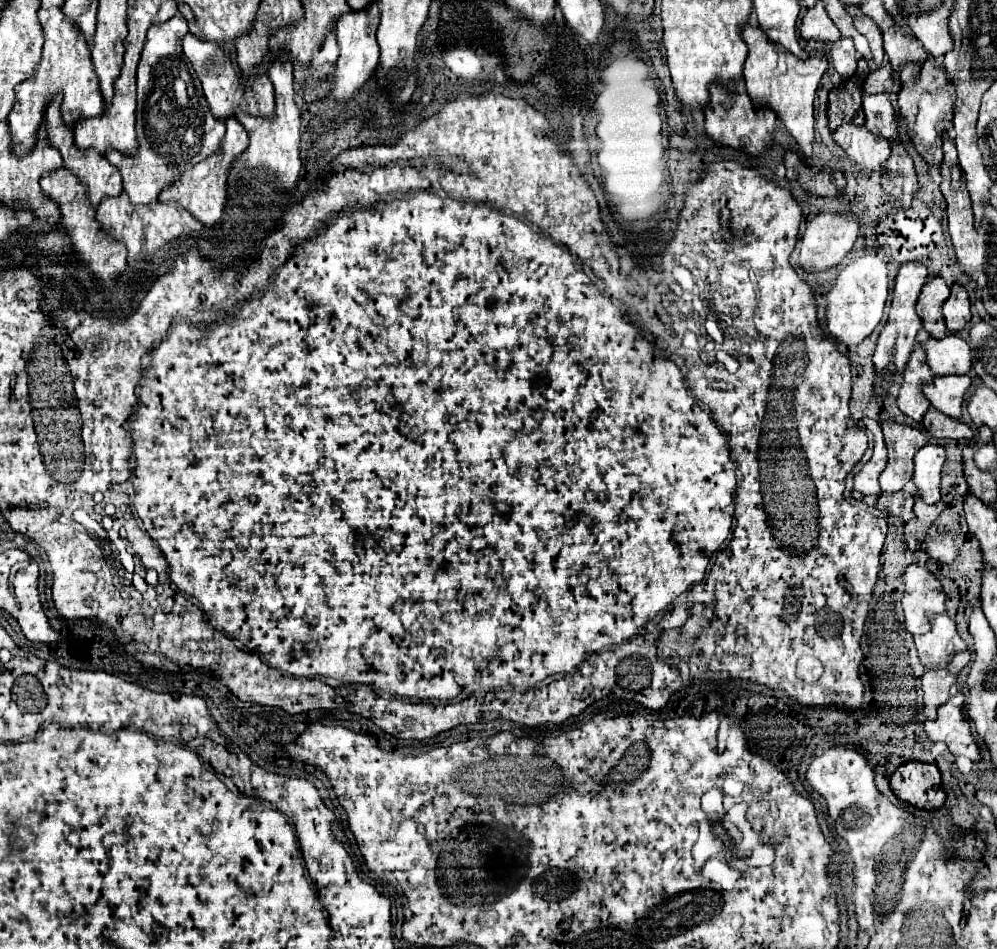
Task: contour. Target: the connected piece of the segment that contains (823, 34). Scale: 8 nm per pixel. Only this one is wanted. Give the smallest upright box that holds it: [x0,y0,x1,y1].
[799,1,841,41]

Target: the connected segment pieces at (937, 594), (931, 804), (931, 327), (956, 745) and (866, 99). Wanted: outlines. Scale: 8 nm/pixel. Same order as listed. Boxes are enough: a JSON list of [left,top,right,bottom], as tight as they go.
[[903,565,945,635],[891,761,945,809],[915,277,949,339],[925,693,981,761],[863,95,899,147]]

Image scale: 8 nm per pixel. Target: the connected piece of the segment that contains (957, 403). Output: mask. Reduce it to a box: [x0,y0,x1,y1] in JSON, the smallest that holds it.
[923,375,971,419]

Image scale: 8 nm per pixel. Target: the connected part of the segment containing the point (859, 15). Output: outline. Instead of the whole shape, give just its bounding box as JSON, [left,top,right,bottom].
[845,5,883,65]

